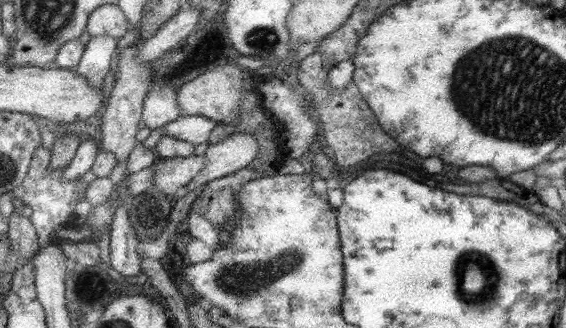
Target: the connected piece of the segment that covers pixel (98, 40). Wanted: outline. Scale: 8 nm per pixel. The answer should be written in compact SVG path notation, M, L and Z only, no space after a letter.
M97 36L91 38L85 47L80 63L73 68L89 80L91 88L97 88L97 92L103 86L103 79L111 68L110 62L117 51L117 41L109 36Z

